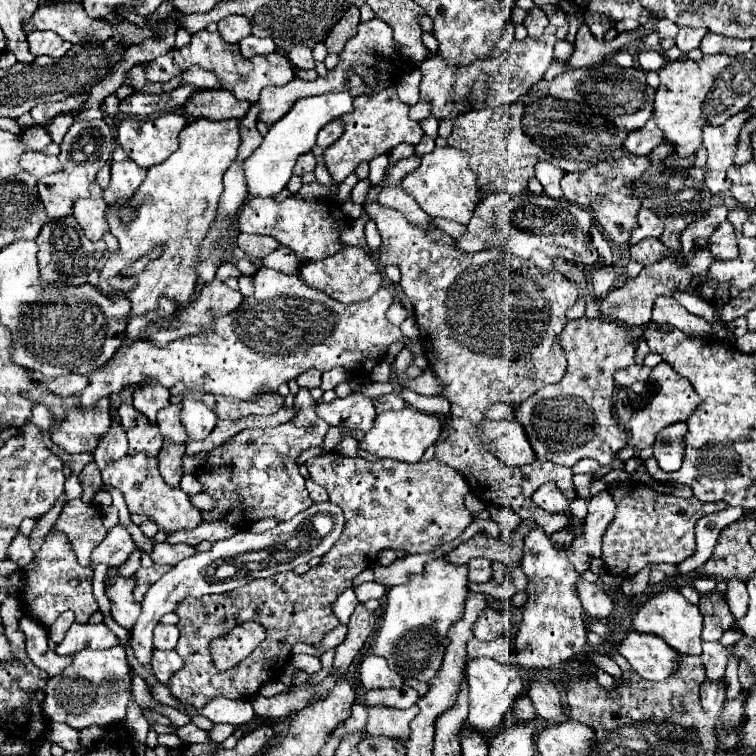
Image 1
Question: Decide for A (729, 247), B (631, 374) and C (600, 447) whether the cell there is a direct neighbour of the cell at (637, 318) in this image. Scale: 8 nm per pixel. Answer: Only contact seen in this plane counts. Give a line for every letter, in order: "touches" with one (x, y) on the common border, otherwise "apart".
A: touches (712, 252)
B: apart
C: touches (615, 320)

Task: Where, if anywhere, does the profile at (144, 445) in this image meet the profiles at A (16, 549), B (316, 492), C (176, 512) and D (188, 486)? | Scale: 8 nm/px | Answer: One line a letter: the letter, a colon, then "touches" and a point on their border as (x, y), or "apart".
A: apart
B: apart
C: touches (142, 452)
D: apart

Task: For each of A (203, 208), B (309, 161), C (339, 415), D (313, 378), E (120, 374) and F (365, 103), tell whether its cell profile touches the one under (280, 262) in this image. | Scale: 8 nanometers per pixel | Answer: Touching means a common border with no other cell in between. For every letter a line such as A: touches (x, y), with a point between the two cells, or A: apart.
A: apart
B: apart
C: apart
D: apart
E: touches (280, 271)
F: apart

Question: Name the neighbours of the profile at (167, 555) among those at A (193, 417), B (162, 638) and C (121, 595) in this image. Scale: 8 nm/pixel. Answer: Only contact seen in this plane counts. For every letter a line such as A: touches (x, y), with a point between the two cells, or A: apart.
A: apart
B: apart
C: apart

